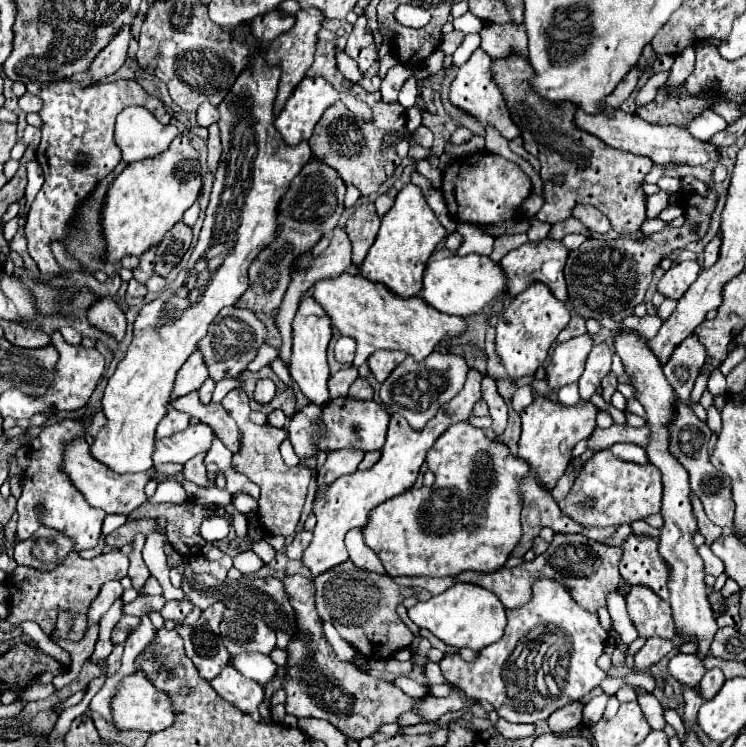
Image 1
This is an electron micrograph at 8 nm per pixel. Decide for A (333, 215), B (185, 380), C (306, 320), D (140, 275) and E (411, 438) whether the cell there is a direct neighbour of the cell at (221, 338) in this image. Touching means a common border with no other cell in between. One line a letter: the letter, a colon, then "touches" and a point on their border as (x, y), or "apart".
A: touches (247, 308)
B: touches (204, 362)
C: apart
D: apart
E: apart

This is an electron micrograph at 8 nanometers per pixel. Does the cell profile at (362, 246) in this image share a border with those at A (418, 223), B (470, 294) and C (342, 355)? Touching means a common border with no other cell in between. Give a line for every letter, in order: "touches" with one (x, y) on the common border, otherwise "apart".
A: touches (373, 242)
B: apart
C: apart

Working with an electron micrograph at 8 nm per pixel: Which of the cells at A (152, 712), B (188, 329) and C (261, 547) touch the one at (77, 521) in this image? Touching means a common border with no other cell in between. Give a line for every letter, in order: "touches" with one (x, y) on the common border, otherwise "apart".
A: apart
B: touches (105, 423)
C: apart

